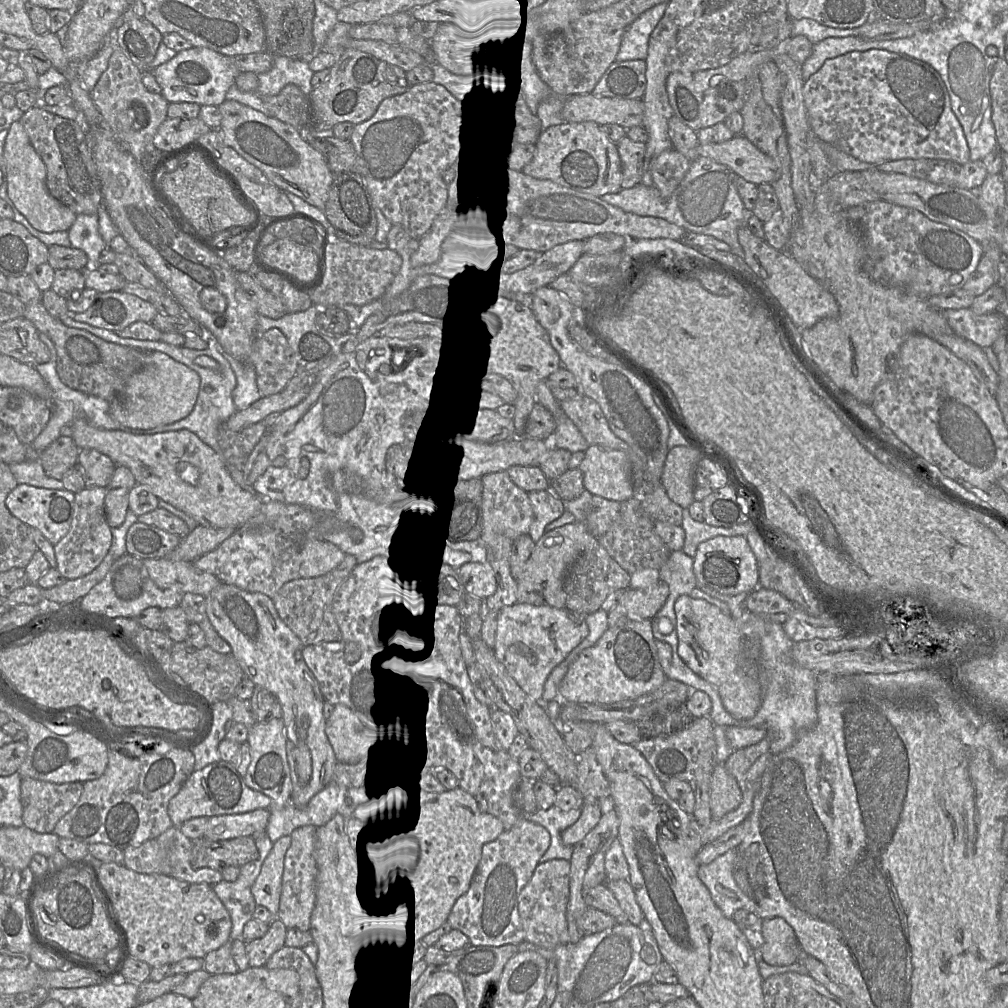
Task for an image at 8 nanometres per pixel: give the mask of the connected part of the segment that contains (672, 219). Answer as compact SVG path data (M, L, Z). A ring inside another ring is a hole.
M699 156L690 163L686 175L669 198L663 198L658 189L642 183L629 189L621 189L600 198L625 212L640 216L662 218L686 231L713 236L725 242L730 252L743 257L743 248L738 240L738 230L748 224L748 212L736 187L737 174L728 166L715 160Z

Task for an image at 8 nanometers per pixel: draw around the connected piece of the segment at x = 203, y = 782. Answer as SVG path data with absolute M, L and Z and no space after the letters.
M220 760L193 771L179 792L169 801L168 815L174 827L196 817L214 817L269 809L272 800L265 794L251 789L234 764Z

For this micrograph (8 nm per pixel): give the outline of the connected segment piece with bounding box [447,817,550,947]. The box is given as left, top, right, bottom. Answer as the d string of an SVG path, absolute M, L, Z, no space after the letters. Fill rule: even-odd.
M522 817L511 829L504 830L494 841L485 844L469 889L460 896L448 916L447 923L451 930L459 930L466 935L472 946L500 947L509 944L519 945L525 940L518 912L518 896L531 879L541 857L550 846L548 831L529 818Z

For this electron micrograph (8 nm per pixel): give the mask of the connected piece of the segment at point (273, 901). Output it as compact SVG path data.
M291 835L283 836L274 842L251 888L256 904L266 907L276 917L282 893L284 861L291 842Z

